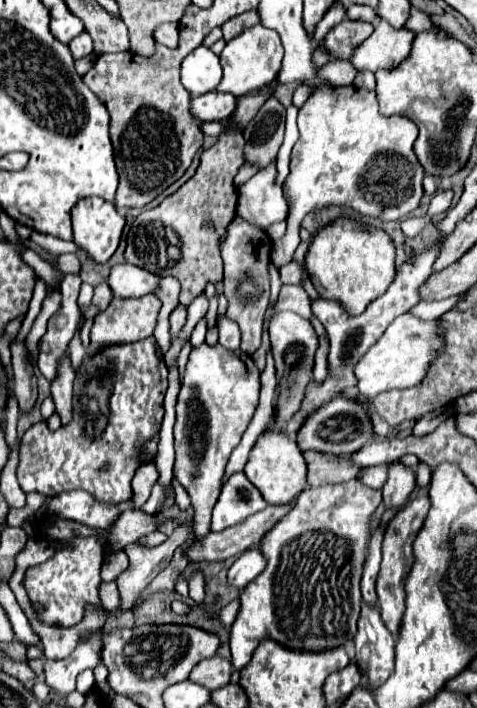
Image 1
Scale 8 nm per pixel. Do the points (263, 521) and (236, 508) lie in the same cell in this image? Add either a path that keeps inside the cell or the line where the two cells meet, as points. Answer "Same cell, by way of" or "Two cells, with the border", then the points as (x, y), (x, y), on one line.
Two cells, with the border (211, 531), (221, 532), (222, 530), (229, 529), (230, 526), (238, 525), (252, 514), (265, 510), (267, 505)

